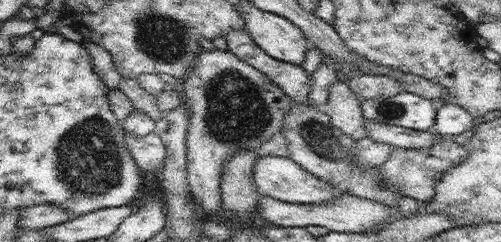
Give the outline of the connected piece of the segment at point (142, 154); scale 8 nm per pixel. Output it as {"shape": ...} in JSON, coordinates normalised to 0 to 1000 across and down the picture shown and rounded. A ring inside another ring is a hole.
{"shape":[[[248,537],[250,607],[257,616],[261,649],[269,657],[273,690],[283,711],[325,702],[333,661],[333,612],[325,579],[307,545],[289,562],[265,562]]]}

